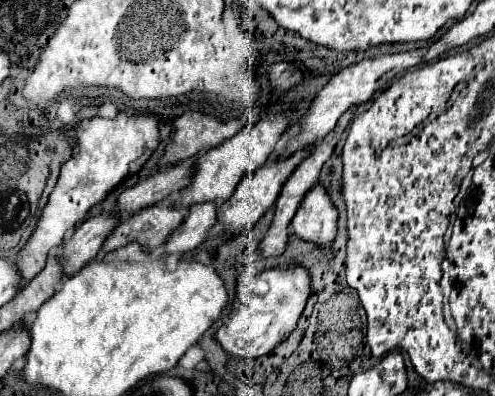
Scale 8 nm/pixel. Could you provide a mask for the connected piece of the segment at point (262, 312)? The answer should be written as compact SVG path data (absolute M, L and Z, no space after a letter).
M303 267L267 269L267 271L259 273L259 275L255 275L247 283L239 283L239 279L237 279L235 303L233 303L233 307L229 311L227 321L223 321L223 325L217 329L215 339L223 347L225 353L229 353L231 357L237 357L237 359L257 359L261 355L267 355L295 329L307 299L309 299L309 273Z

